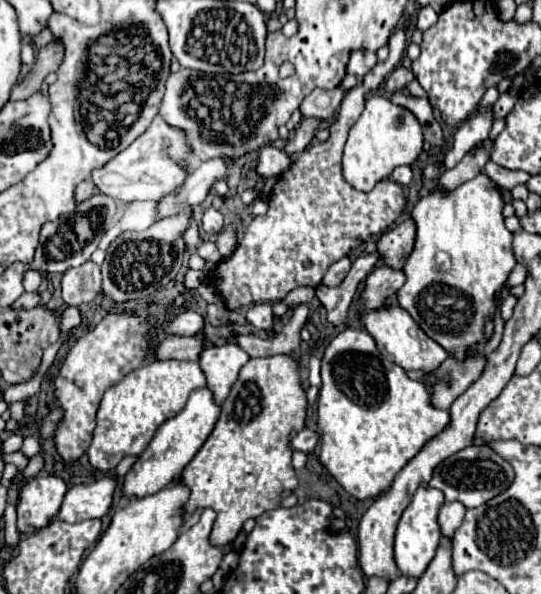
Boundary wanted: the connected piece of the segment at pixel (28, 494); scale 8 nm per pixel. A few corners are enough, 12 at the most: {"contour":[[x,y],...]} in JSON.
{"contour":[[37,475],[19,489],[17,529],[45,527],[67,485]]}

